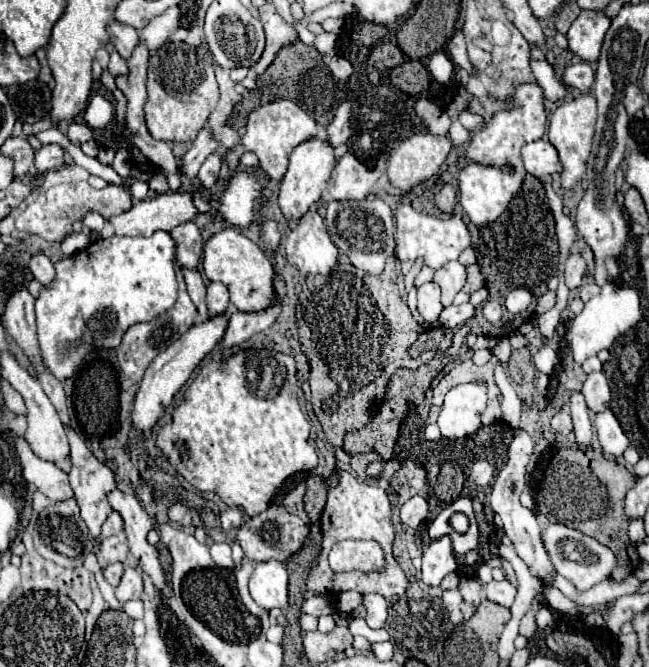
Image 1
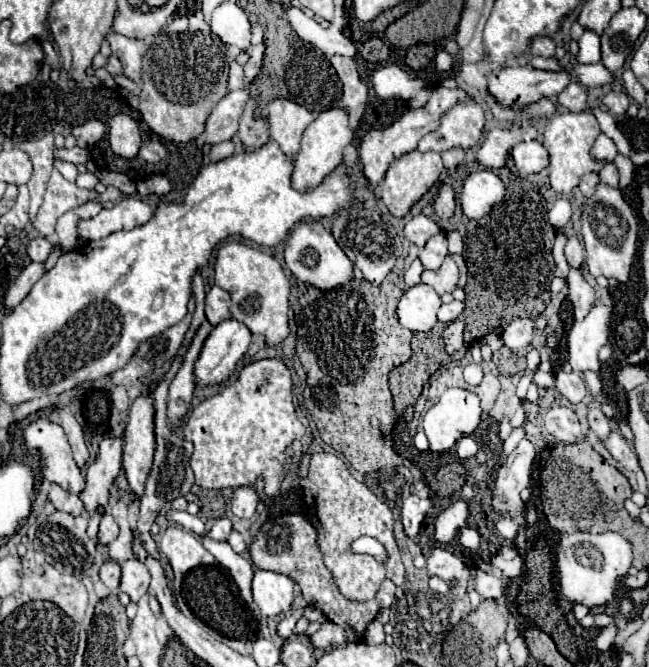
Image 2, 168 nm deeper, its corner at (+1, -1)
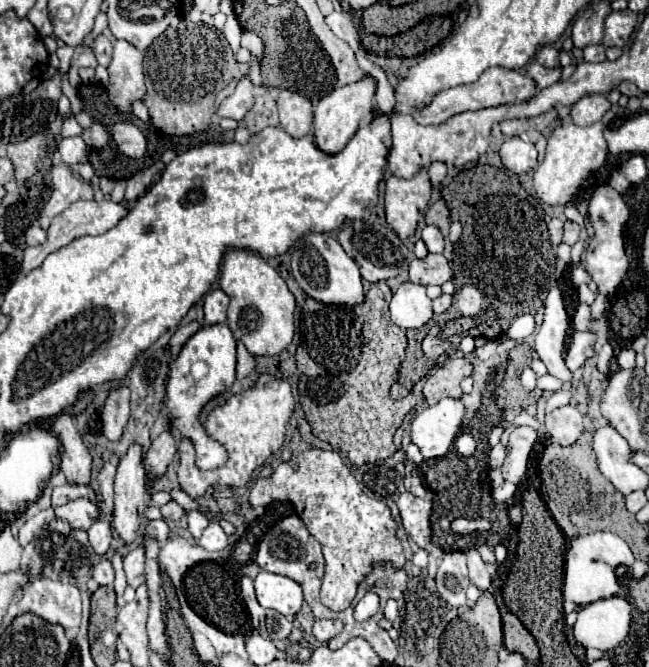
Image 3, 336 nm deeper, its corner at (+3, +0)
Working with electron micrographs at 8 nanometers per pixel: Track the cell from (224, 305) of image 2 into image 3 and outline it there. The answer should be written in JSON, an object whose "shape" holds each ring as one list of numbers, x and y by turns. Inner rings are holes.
{"shape":[[212,289,204,297,204,323,216,325,226,321,226,309,228,309,228,295,222,289]]}

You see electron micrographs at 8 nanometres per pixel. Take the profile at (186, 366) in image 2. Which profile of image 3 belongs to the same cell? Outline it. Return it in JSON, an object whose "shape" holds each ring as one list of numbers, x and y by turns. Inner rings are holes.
{"shape":[[166,427,150,445,146,457,144,457,144,465,146,465,146,473,152,473,156,479,160,479,162,475,166,475,170,463,174,461,176,455,176,439,170,433,170,429]]}

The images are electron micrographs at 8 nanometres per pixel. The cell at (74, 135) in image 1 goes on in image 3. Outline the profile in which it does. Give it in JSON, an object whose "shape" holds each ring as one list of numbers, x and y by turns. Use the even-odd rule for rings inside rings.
{"shape":[[92,123,92,127,82,133,82,139,88,147,94,147,94,149,102,149,108,145,108,133,100,123]]}

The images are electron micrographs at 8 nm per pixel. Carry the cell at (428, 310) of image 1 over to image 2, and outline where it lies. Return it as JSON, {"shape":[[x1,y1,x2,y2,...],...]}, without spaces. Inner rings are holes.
{"shape":[[418,284,410,288,398,304,400,324,412,332,428,332,438,322,436,312,440,306,442,300,436,290,428,284]]}

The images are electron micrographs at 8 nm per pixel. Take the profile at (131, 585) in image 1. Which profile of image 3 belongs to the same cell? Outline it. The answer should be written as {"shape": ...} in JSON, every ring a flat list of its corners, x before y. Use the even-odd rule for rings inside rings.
{"shape":[[138,545,136,549,132,549,128,555,124,555,124,571,128,577,128,585,130,587,138,587,144,583,146,573,144,573,144,547]]}

